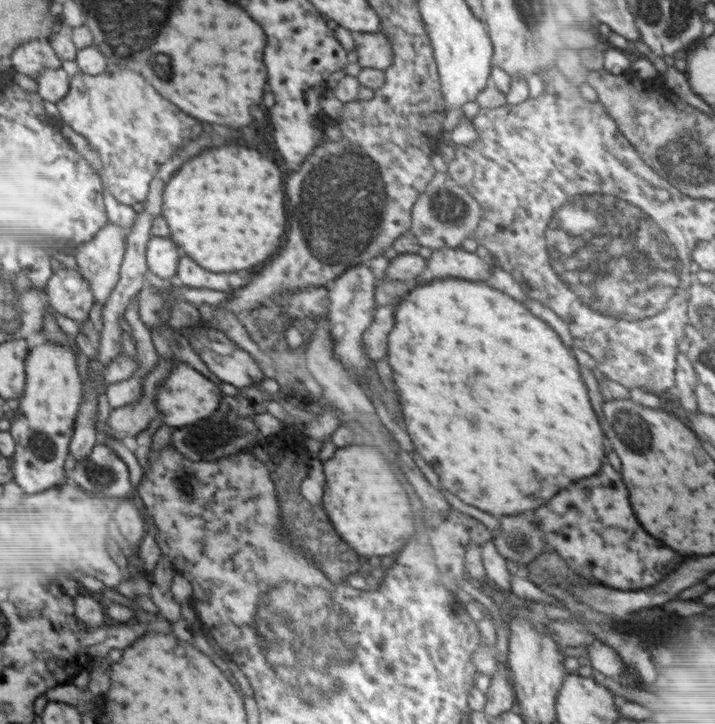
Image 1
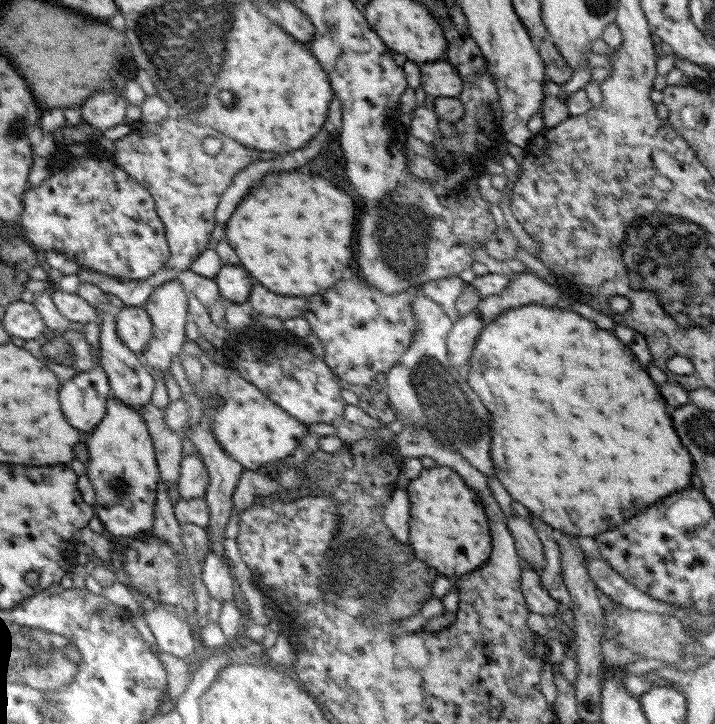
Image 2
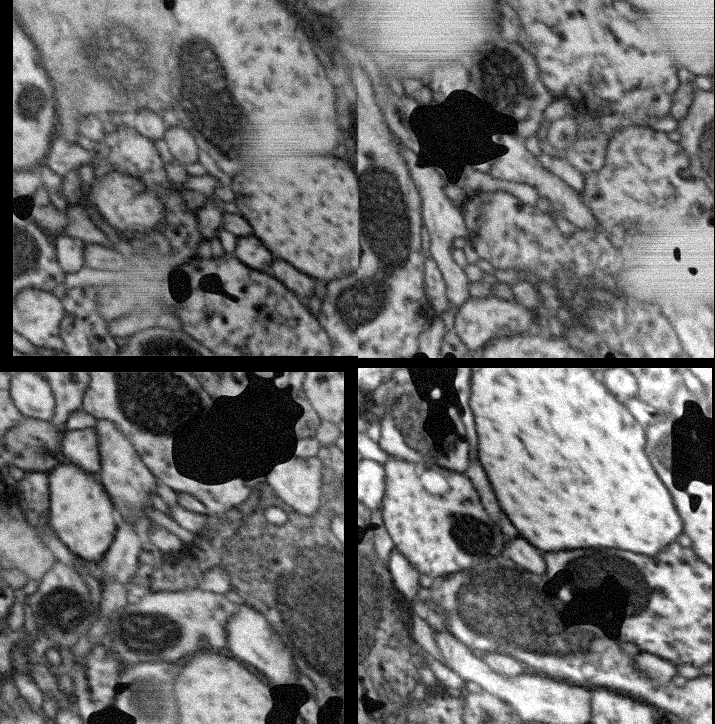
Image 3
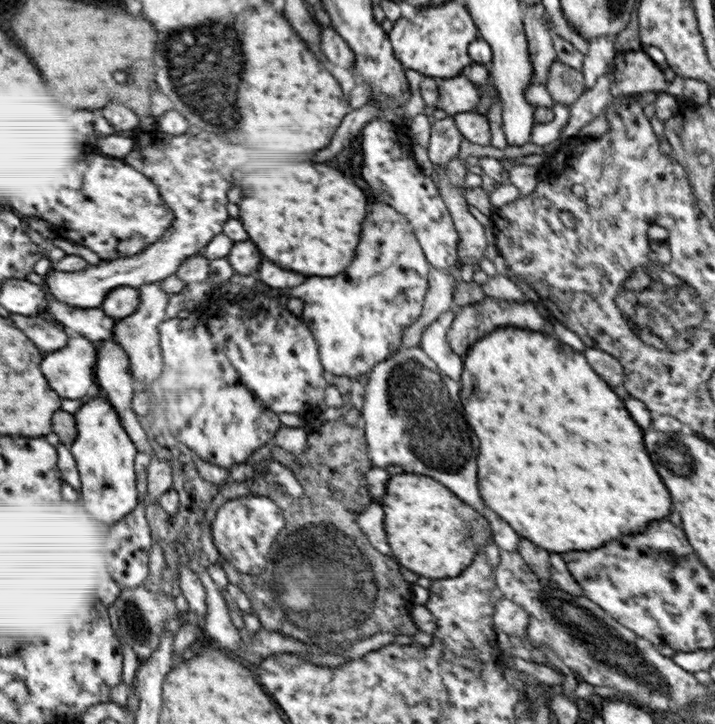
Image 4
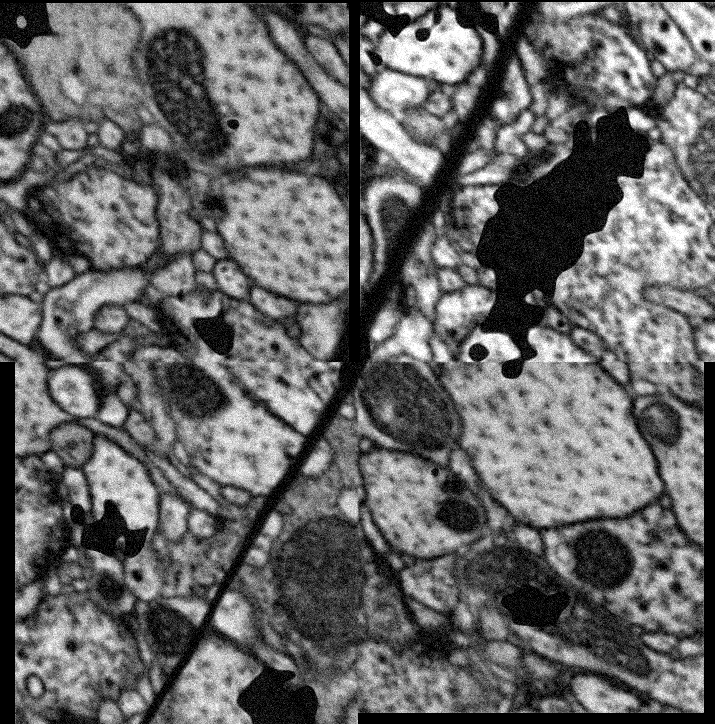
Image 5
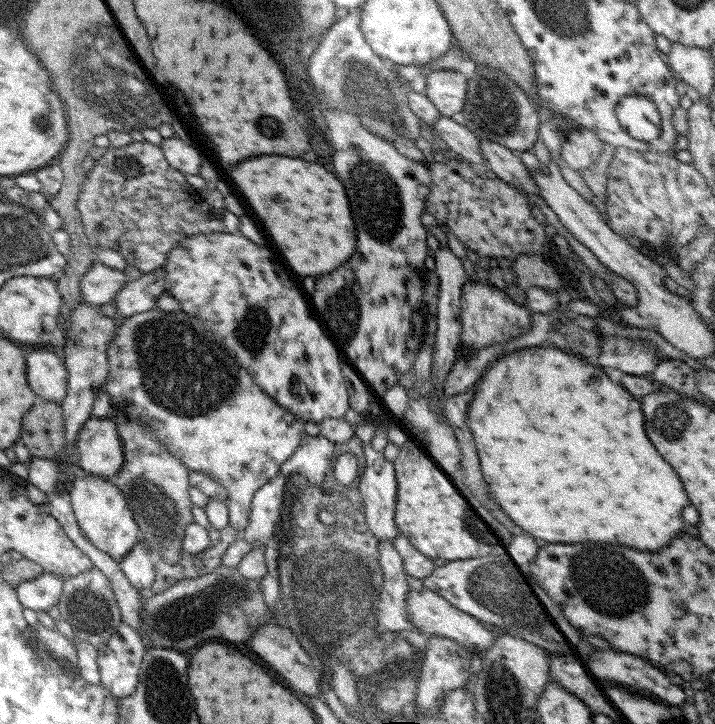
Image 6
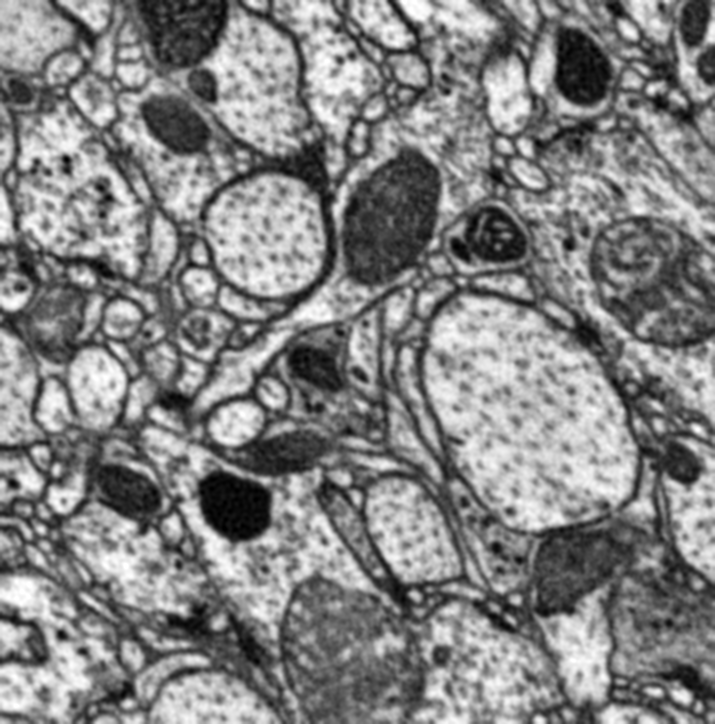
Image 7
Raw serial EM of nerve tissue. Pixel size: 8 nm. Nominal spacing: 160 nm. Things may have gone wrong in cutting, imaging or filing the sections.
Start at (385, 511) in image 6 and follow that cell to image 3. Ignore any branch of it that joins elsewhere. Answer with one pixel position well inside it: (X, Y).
(369, 486)

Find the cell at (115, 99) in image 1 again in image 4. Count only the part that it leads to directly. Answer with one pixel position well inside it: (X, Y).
(193, 167)

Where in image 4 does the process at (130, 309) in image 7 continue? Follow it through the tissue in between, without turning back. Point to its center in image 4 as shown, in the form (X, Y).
(122, 303)

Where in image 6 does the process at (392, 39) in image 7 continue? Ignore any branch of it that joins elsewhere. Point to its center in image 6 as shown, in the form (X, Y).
(402, 22)

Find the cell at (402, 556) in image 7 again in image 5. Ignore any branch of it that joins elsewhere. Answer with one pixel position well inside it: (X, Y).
(425, 511)

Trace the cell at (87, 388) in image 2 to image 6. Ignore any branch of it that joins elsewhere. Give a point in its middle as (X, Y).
(46, 373)

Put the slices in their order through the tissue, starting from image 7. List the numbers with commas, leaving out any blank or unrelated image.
7, 1, 2, 4, 5, 3, 6

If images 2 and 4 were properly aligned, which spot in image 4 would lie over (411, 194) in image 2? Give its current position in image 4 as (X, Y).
(414, 192)

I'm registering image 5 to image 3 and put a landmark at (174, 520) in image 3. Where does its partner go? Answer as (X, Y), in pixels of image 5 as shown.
(211, 516)

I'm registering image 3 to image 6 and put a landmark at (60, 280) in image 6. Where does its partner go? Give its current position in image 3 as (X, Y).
(66, 295)

